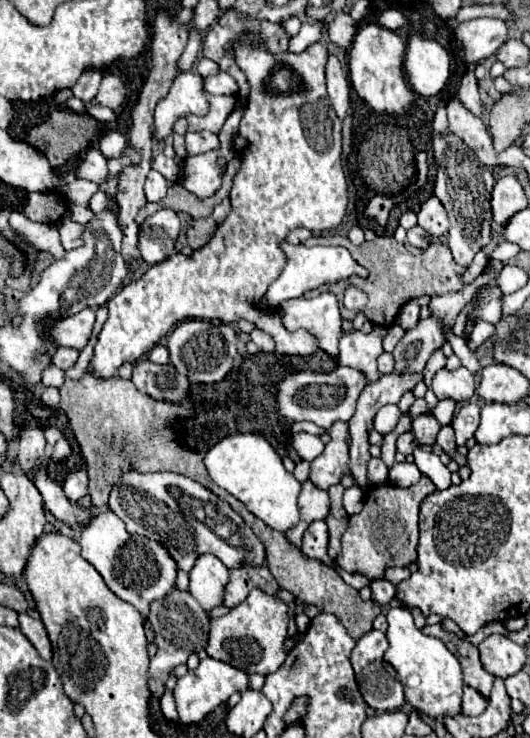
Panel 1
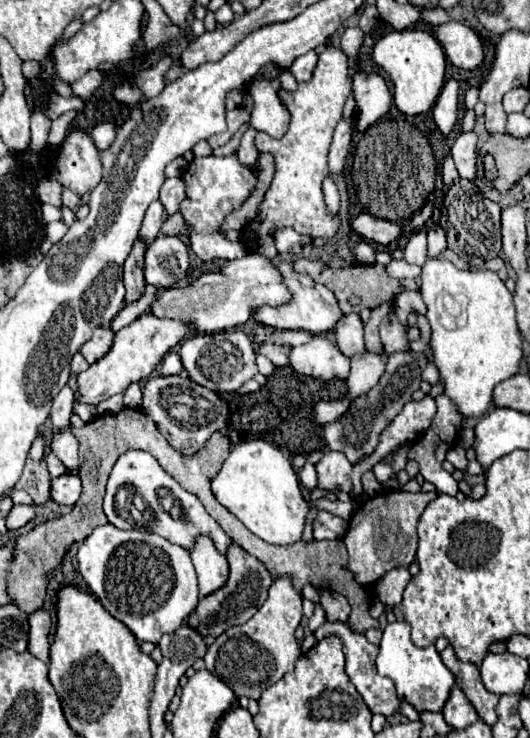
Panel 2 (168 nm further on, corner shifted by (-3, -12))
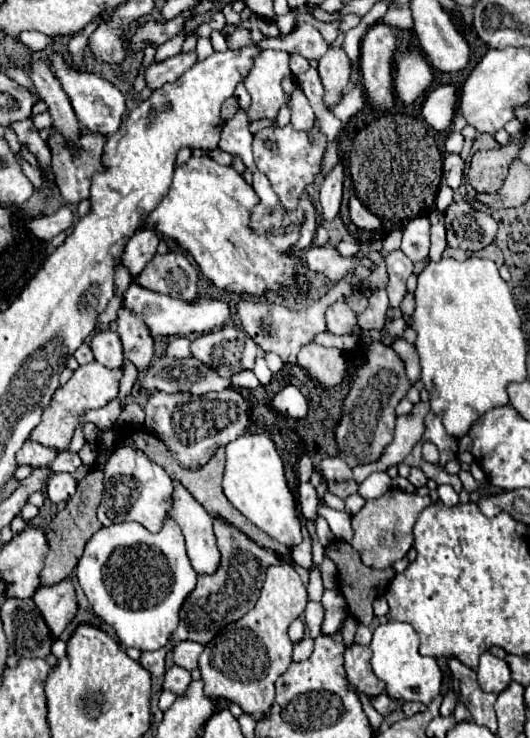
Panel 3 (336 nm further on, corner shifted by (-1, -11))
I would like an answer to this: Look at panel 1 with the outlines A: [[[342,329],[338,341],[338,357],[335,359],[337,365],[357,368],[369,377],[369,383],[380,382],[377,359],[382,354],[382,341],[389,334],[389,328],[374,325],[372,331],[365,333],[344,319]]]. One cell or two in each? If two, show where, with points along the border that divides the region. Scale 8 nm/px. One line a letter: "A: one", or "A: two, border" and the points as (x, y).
A: one

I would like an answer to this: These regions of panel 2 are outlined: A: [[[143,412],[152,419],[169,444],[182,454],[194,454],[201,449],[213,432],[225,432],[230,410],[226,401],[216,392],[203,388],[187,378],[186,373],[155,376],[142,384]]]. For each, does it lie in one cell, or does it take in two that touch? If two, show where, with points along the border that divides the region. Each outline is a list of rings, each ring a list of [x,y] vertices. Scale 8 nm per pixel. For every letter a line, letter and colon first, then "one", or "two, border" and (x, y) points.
A: one

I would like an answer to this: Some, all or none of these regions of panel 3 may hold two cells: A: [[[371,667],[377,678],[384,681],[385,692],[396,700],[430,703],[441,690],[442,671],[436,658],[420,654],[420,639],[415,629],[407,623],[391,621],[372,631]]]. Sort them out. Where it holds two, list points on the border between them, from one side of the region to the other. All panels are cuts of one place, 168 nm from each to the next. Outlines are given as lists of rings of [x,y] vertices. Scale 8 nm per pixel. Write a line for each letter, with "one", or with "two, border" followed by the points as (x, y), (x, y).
A: one

